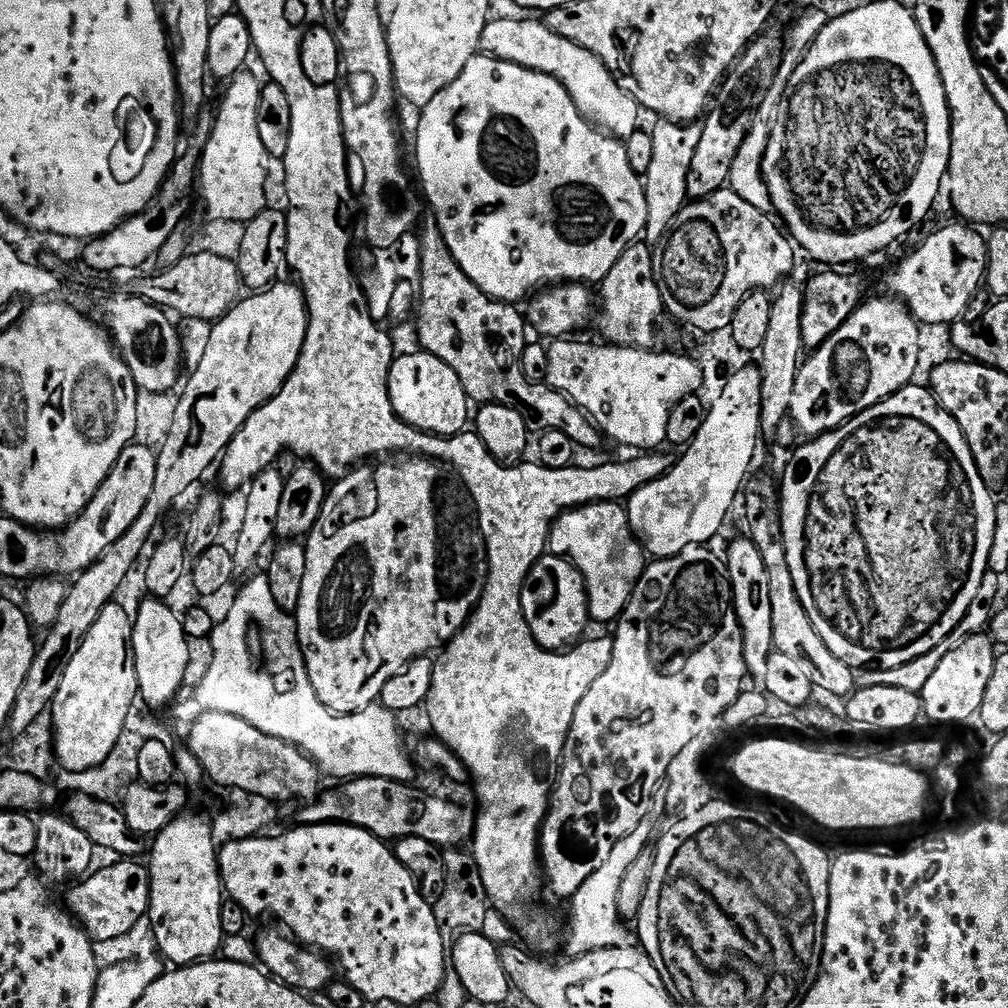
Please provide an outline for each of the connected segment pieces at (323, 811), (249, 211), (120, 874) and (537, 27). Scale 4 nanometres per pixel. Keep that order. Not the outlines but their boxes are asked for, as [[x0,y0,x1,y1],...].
[[300,776,476,850],[198,70,270,220],[67,858,152,942],[488,18,641,138]]

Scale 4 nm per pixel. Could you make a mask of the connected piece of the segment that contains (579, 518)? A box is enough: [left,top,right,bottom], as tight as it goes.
[547,503,646,621]

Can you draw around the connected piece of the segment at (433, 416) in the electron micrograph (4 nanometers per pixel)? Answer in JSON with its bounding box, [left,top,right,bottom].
[388,350,470,436]

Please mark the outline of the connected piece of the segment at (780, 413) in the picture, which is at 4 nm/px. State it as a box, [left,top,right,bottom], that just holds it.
[758,282,804,440]

